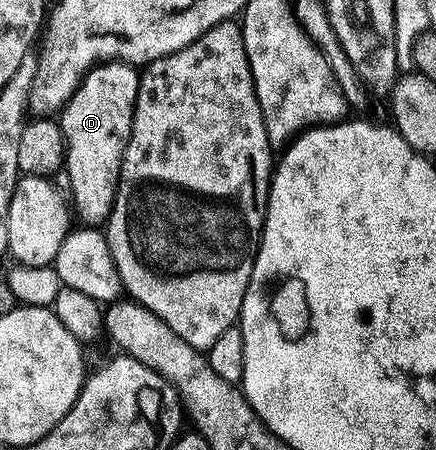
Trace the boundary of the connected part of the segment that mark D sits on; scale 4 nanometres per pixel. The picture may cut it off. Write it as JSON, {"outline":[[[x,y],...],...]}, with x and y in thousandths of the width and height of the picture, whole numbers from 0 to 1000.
{"outline":[[[250,133],[213,147],[183,176],[183,193],[167,204],[161,224],[142,238],[133,269],[151,318],[151,389],[165,411],[161,449],[172,482],[177,476],[195,504],[236,504],[257,478],[319,193],[321,164],[300,144]]]}

